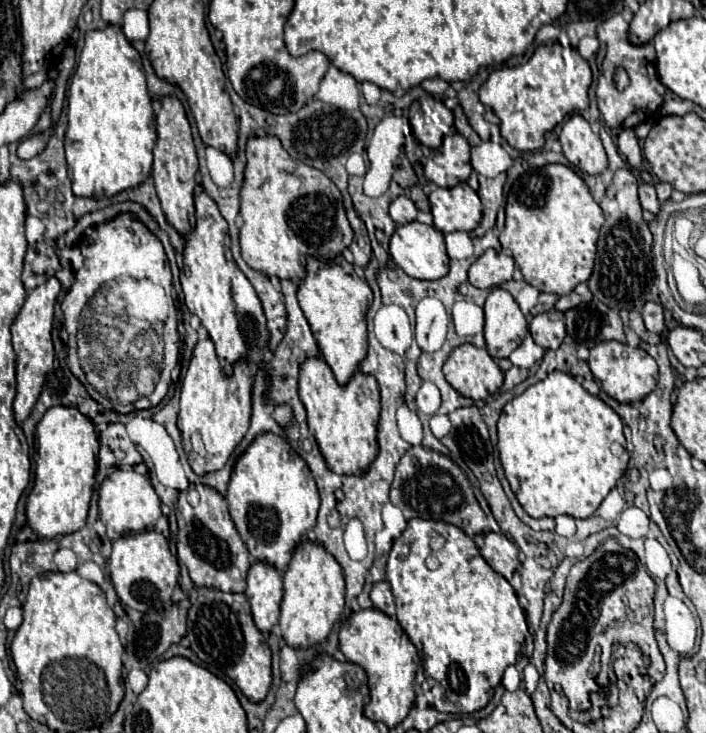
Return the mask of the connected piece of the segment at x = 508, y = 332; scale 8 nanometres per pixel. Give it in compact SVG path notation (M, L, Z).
M495 287L485 301L485 343L493 359L509 357L529 333L527 319L509 291Z

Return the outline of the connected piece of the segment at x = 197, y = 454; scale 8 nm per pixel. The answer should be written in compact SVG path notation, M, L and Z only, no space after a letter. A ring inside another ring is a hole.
M207 337L203 341L197 341L189 369L181 383L181 411L177 419L177 425L183 433L187 459L197 475L221 469L227 463L233 449L247 433L251 419L251 395L253 379L247 357L239 359L231 373L223 373L211 339ZM195 433L199 435L199 441L193 441Z

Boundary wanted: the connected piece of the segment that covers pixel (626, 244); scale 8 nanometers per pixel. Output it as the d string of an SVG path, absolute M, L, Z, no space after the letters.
M617 169L613 183L607 187L607 195L599 203L605 213L605 223L597 241L597 257L593 275L587 285L593 297L615 311L641 311L643 303L651 299L651 287L655 281L653 271L653 235L649 223L643 219L643 207L637 195L639 181L631 169Z

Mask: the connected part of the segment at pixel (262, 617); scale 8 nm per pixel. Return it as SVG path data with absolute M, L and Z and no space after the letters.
M253 563L247 573L245 595L251 603L255 625L261 633L269 633L279 621L279 605L283 597L283 581L271 563Z

